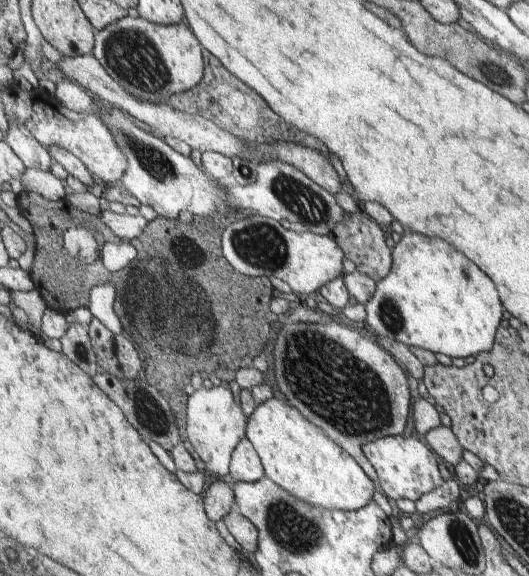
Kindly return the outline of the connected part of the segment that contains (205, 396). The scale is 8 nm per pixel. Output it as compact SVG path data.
M203 388L191 396L187 409L187 435L197 456L204 462L205 471L225 476L230 474L230 462L235 448L246 437L247 418L229 388Z

